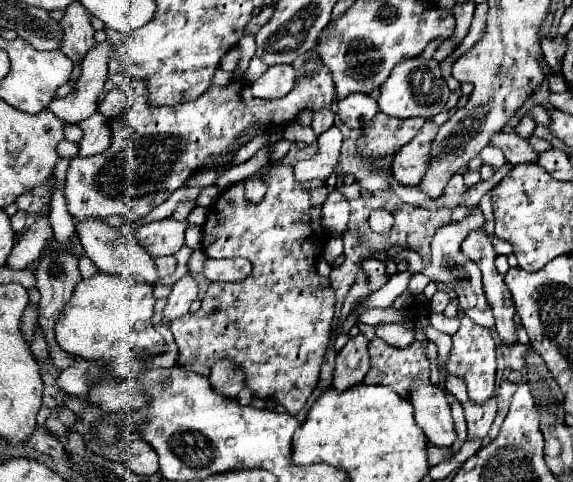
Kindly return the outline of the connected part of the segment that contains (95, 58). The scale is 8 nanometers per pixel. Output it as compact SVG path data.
M108 39L92 47L82 59L82 77L76 81L76 89L66 97L54 97L48 109L64 123L78 123L90 117L96 111L98 95L104 89L112 53L114 45Z

